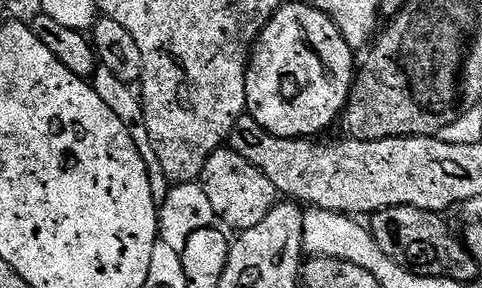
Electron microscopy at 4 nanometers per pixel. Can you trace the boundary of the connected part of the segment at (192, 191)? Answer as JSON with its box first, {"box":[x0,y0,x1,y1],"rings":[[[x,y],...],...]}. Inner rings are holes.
{"box":[90,66,217,253],"rings":[[[101,66],[97,67],[90,83],[96,89],[98,98],[102,98],[102,102],[106,102],[106,106],[110,106],[110,110],[114,110],[114,115],[122,121],[122,126],[130,130],[130,138],[134,138],[134,146],[138,146],[138,154],[142,154],[142,162],[146,162],[150,190],[156,201],[160,202],[157,211],[160,219],[159,243],[170,246],[180,253],[184,252],[186,242],[190,242],[190,234],[198,234],[198,230],[213,227],[217,223],[210,198],[207,197],[204,188],[195,181],[173,185],[170,188],[170,181],[166,178],[166,174],[162,174],[162,166],[158,163],[158,154],[154,154],[154,146],[150,146],[150,130],[146,130],[144,106],[133,85],[122,82],[117,75],[111,74],[110,70]],[[168,188],[171,190],[169,193]]]}

